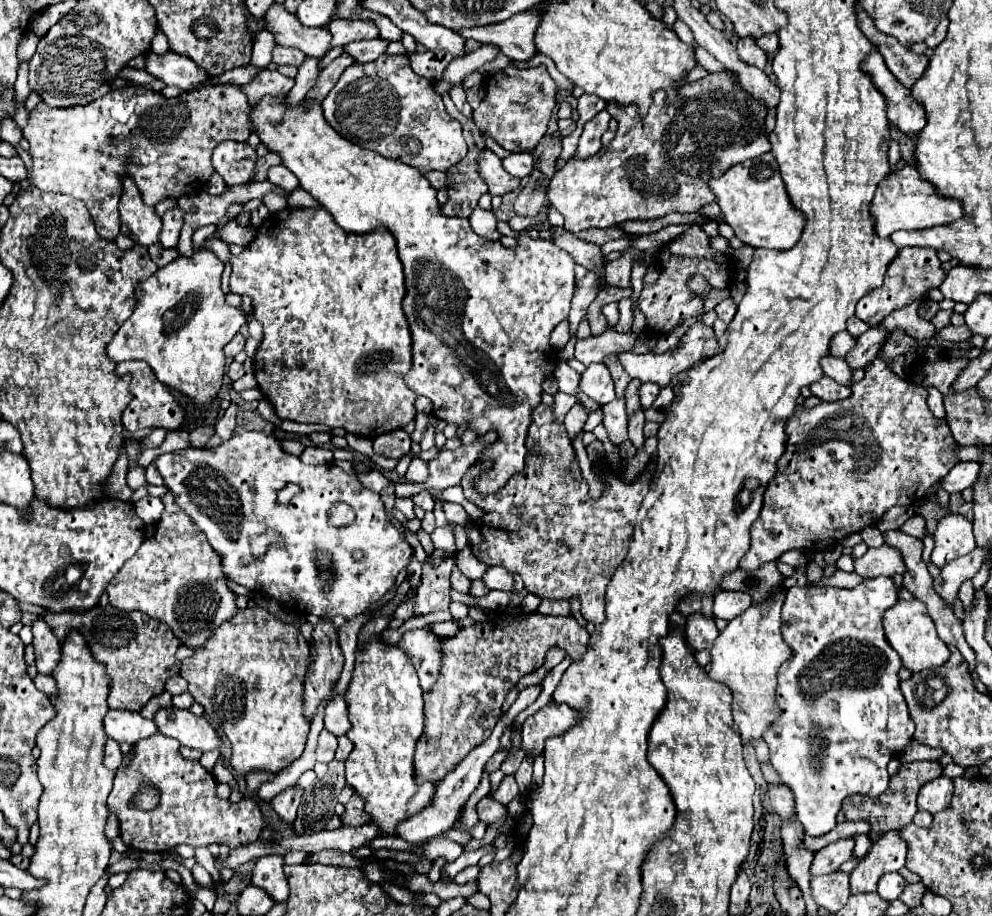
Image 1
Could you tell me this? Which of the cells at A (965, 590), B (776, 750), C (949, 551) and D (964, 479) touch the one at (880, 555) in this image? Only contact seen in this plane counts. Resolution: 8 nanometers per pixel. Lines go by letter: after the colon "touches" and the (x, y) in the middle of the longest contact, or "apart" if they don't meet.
A: apart
B: touches (879, 575)
C: apart
D: apart

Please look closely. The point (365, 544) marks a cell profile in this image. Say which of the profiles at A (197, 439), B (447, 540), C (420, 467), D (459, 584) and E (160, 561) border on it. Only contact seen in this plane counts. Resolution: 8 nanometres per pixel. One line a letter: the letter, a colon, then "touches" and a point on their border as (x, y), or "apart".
A: touches (198, 447)
B: apart
C: apart
D: apart
E: touches (201, 531)

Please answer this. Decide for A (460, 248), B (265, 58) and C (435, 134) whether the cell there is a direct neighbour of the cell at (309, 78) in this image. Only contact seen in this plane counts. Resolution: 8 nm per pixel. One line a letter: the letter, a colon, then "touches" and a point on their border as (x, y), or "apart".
A: touches (292, 103)
B: apart
C: apart

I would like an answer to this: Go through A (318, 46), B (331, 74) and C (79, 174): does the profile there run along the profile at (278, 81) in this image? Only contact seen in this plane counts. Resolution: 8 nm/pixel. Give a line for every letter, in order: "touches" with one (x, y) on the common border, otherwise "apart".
A: apart
B: apart
C: touches (245, 95)

